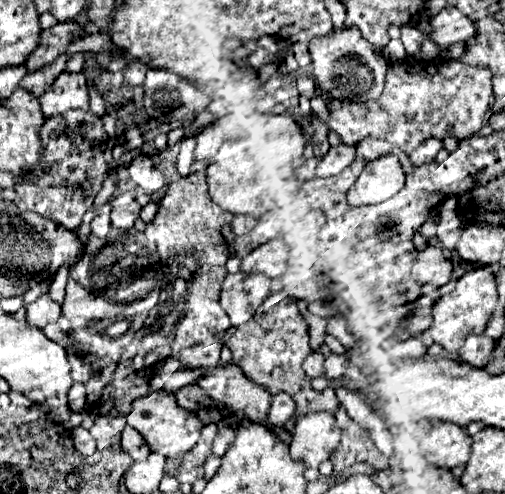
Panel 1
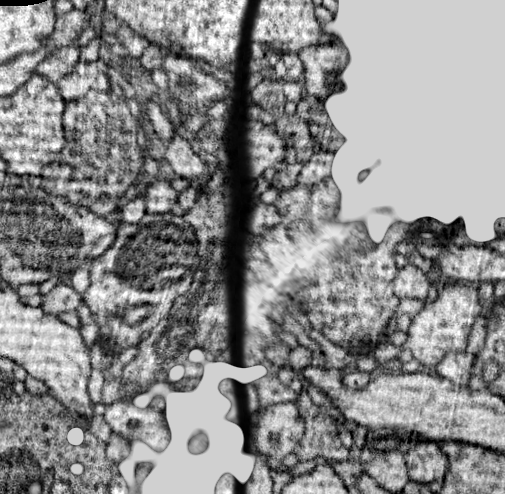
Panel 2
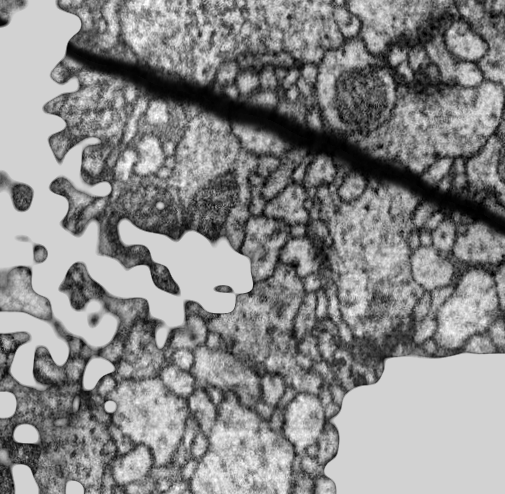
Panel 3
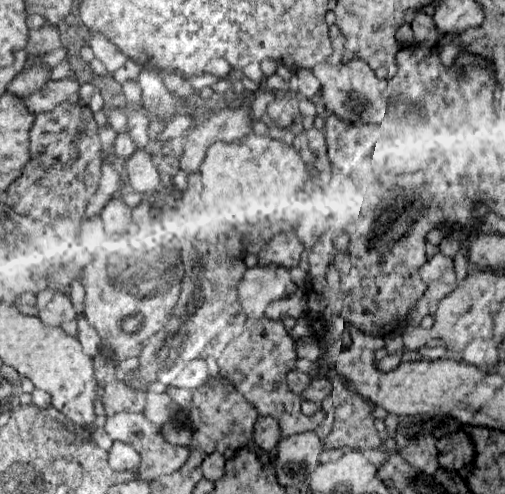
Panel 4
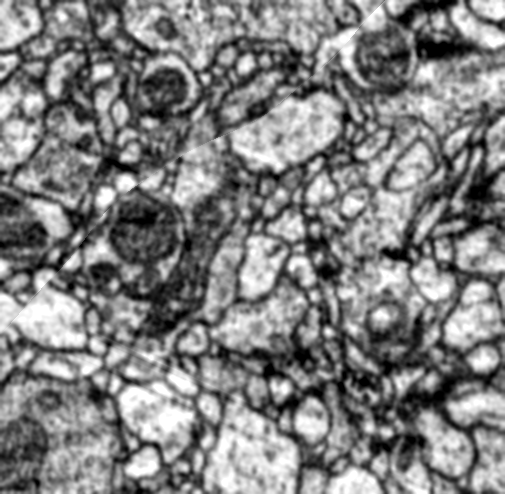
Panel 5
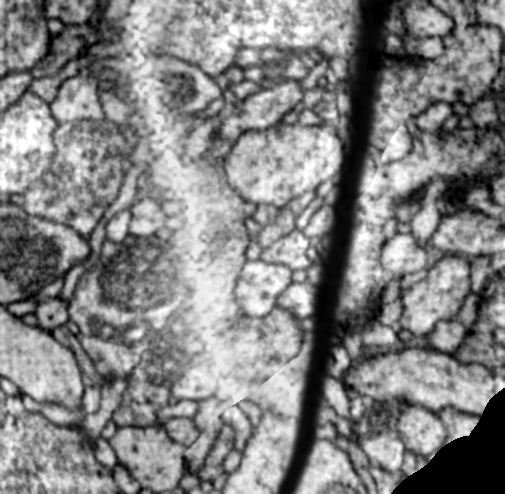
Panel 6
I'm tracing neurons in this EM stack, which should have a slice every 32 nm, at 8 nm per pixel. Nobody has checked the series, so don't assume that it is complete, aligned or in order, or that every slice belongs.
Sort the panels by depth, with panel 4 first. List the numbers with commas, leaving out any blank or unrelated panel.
4, 2, 1, 6, 3, 5

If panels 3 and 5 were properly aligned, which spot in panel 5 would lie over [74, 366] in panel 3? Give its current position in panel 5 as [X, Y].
[82, 365]

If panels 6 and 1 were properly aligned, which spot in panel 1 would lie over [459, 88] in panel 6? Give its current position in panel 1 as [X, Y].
[450, 123]

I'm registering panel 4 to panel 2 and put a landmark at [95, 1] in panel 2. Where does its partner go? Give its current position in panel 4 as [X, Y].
[71, 16]

